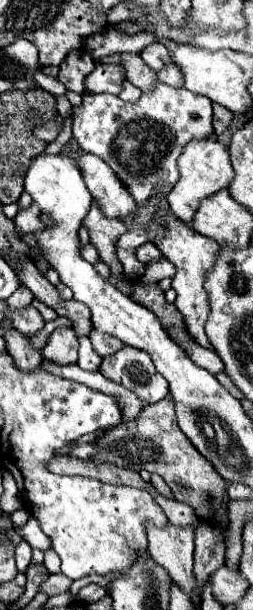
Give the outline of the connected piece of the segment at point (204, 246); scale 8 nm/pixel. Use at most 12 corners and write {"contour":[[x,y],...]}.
{"contour":[[170,214],[154,244],[174,264],[172,288],[190,336],[204,348],[204,276],[220,246]]}

